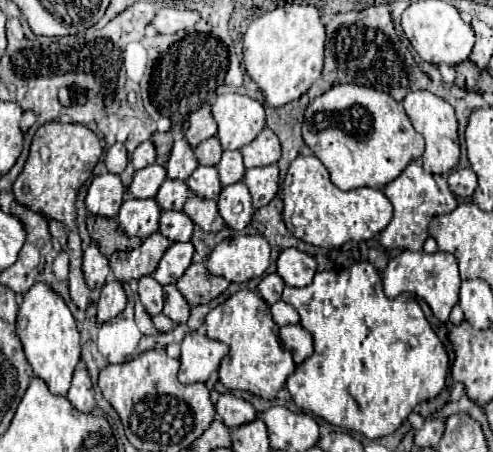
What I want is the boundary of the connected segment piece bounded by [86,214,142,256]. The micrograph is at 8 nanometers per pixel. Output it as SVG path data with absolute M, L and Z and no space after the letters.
M92 214L92 216L88 216L86 224L88 224L88 232L90 232L92 240L98 242L102 254L106 254L106 256L112 256L118 250L132 250L142 244L140 238L126 236L120 230L116 218L104 218L104 216Z

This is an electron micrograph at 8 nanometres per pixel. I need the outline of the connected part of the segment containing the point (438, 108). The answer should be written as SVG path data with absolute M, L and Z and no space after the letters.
M428 90L410 92L404 98L404 110L414 126L426 140L426 152L422 156L422 166L430 174L448 174L460 160L460 142L458 142L458 118L454 108L440 96Z

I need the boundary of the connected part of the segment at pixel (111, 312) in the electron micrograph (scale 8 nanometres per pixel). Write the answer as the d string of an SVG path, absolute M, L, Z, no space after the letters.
M110 280L104 284L98 298L98 322L108 322L126 308L126 292L120 282Z

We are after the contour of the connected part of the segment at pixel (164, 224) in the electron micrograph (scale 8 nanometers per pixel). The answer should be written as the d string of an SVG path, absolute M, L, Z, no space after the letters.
M166 210L160 218L160 234L170 238L172 242L188 242L194 232L194 222L176 210Z

